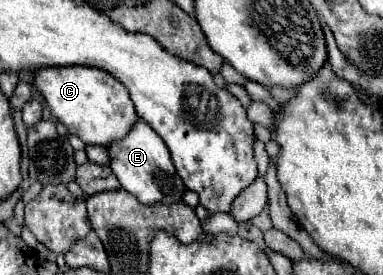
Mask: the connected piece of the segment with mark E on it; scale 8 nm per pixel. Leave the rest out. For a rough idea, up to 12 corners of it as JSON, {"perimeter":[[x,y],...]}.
{"perimeter":[[138,119],[108,147],[120,187],[144,205],[186,191],[166,143]]}

